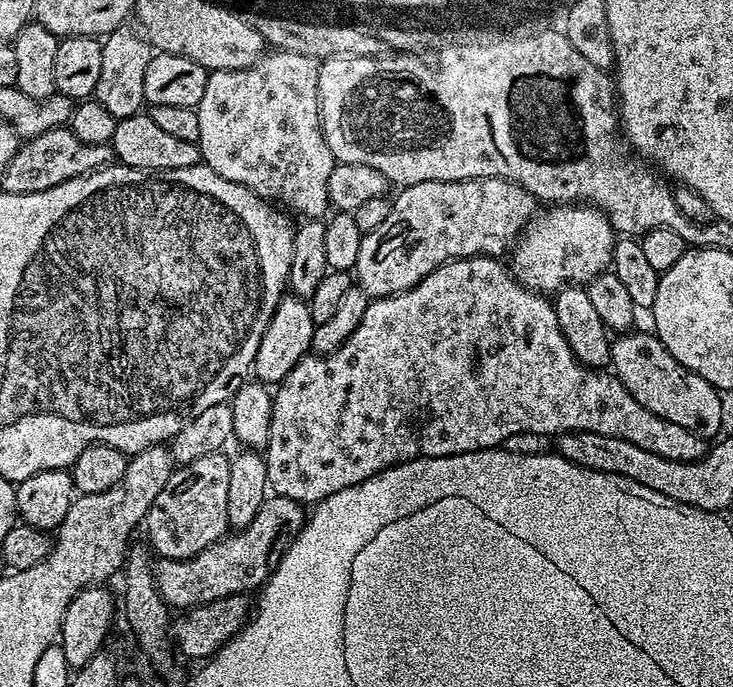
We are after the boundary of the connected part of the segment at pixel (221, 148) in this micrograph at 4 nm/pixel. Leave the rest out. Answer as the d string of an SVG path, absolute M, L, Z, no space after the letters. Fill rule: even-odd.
M281 50L269 51L248 68L209 71L206 91L202 94L202 102L196 104L195 110L198 114L200 159L203 163L208 165L208 169L212 171L213 176L226 178L229 184L241 184L242 186L246 186L254 194L258 194L263 198L263 200L275 202L285 209L293 208L294 211L301 212L301 217L309 220L318 220L327 217L330 212L330 205L328 203L328 183L330 182L332 167L338 162L332 157L330 146L326 142L323 130L320 128L320 99L318 98L319 73L320 64L317 63L315 59L308 57L306 54Z

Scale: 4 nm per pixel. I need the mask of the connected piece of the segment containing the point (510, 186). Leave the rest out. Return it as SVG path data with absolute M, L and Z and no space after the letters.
M479 176L477 180L427 180L409 188L401 187L392 200L392 209L386 222L378 230L364 233L362 250L358 250L358 262L354 269L355 283L370 298L393 296L410 290L426 278L438 266L449 260L461 260L471 256L503 257L520 239L528 223L538 212L536 197L529 194L520 184L502 178Z

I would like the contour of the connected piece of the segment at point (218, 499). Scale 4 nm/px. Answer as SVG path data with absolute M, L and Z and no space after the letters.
M223 451L202 454L202 458L194 458L189 464L179 465L173 471L172 477L162 486L162 494L154 498L148 511L146 529L147 541L157 557L172 560L188 560L194 558L199 552L208 552L211 544L216 544L230 528L226 518L226 502L230 498L230 466L231 459Z

